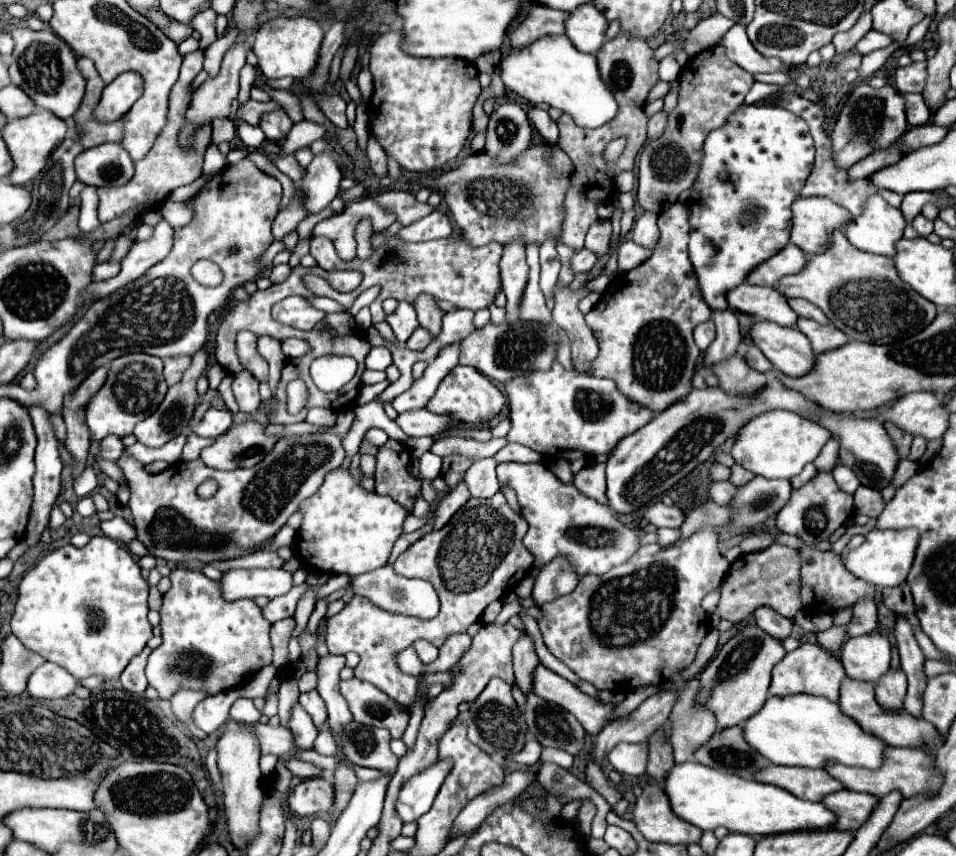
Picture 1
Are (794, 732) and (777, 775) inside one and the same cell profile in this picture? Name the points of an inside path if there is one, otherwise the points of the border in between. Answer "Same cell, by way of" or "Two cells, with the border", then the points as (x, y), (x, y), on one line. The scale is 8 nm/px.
Two cells, with the border (772, 763), (786, 767), (803, 767), (810, 769), (825, 770)

